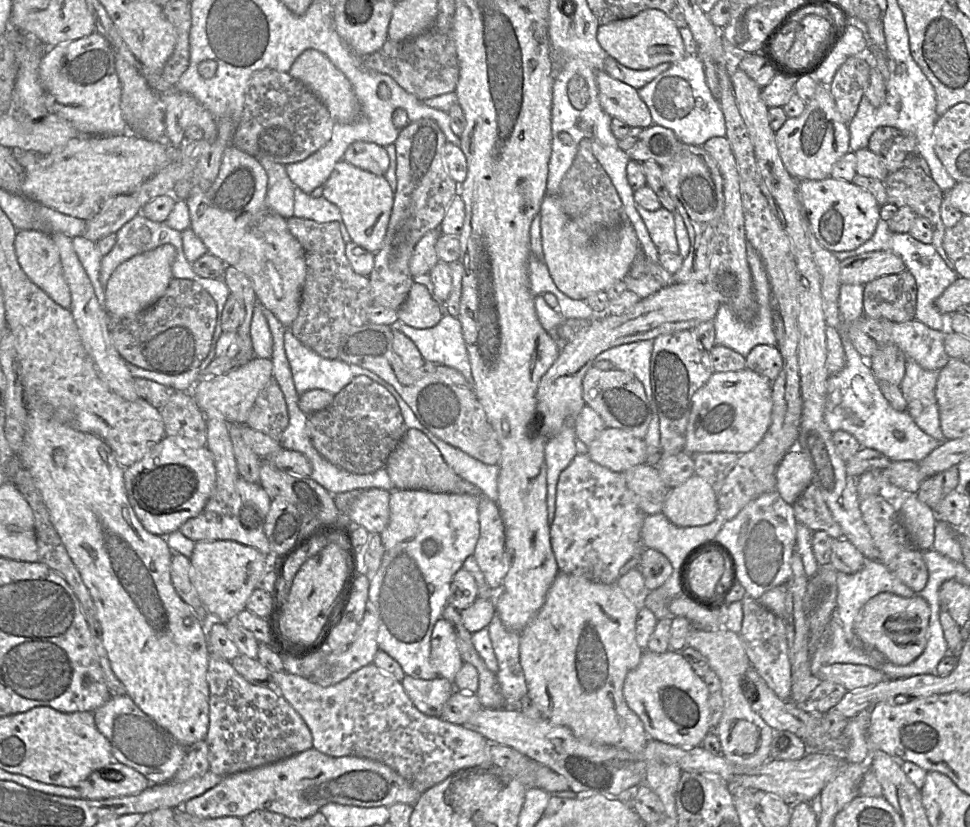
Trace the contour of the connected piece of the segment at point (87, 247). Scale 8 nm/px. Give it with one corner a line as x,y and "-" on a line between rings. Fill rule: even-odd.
82,236
71,238
73,249
89,278
93,287
94,294
100,306
104,307
105,292
100,282
101,260
103,255
100,253
96,242

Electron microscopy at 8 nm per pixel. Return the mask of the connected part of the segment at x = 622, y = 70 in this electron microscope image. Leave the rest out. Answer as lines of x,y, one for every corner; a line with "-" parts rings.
608,55
605,59
603,70
612,78
639,90
650,83
658,75
669,69
670,65
671,63
665,62
653,68
635,70
620,64

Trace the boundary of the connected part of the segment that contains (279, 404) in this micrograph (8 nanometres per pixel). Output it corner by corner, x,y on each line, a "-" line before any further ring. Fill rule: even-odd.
273,377
258,394
247,425
280,442
289,425
289,414
284,394

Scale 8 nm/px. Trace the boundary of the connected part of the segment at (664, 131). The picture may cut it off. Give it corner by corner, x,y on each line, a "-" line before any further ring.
653,124
643,129
637,142
627,154
630,160
640,163
653,161
660,166
668,166
673,163
682,144
684,143
672,130

